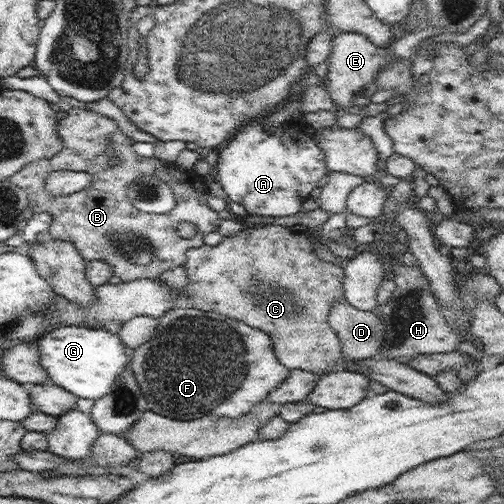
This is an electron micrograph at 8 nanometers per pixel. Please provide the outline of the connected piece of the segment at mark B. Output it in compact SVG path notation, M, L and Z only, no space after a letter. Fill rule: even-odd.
M72 107L68 110L68 115L59 115L58 132L62 140L62 151L52 159L36 160L24 165L22 170L14 174L9 182L16 184L20 189L26 192L29 207L33 212L40 214L46 212L50 214L52 221L49 226L49 232L54 239L67 240L75 244L80 254L86 261L102 260L111 264L114 275L119 277L122 282L132 282L132 280L156 280L166 270L184 265L187 259L187 252L191 248L198 248L204 245L204 236L210 232L218 231L222 218L218 212L214 212L207 204L207 186L204 178L199 176L193 170L180 170L173 164L160 162L160 159L142 158L134 151L135 141L119 129L117 122L102 116L97 112L88 109ZM118 157L118 164L110 164L112 158ZM58 170L72 170L77 172L86 172L92 175L92 182L86 192L81 192L75 196L65 198L64 196L52 196L46 191L46 180L52 172ZM158 174L160 178L166 180L166 184L173 190L176 198L176 207L164 214L146 213L134 208L132 202L128 200L128 187L136 178L141 175ZM182 221L188 221L197 228L196 235L191 238L181 238L178 236L176 228Z

